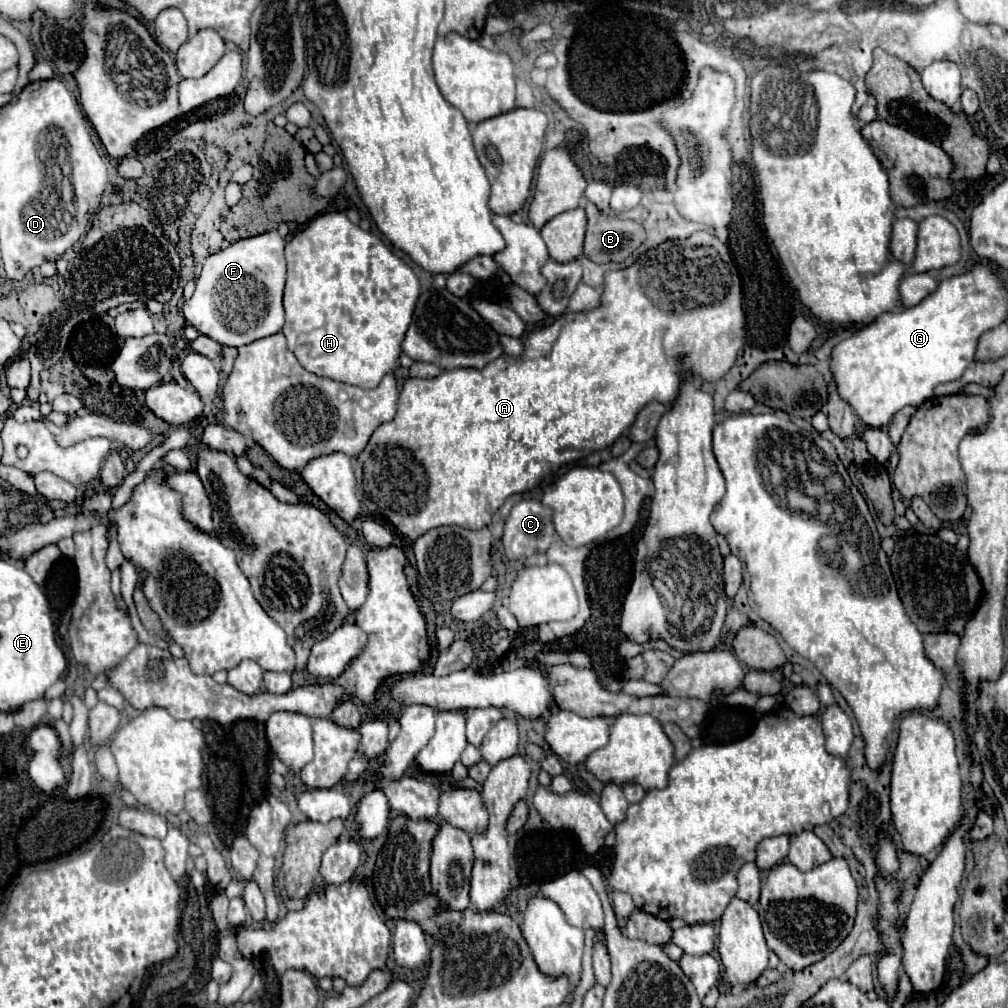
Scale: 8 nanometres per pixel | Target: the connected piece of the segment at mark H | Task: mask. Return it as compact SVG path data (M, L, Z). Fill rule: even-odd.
M325 213L315 217L285 247L287 285L285 285L285 325L287 347L309 373L361 389L375 389L391 373L401 355L401 343L411 325L419 299L419 281L411 267L391 253L373 233L351 223L345 213Z

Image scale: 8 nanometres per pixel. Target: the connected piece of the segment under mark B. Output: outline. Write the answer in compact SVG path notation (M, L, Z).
M585 203L585 211L587 211L587 233L585 233L585 257L591 259L593 263L619 263L625 265L625 261L631 257L631 253L635 253L647 239L647 233L643 229L641 223L631 221L631 219L619 219L619 217L609 217L603 215L595 205Z

